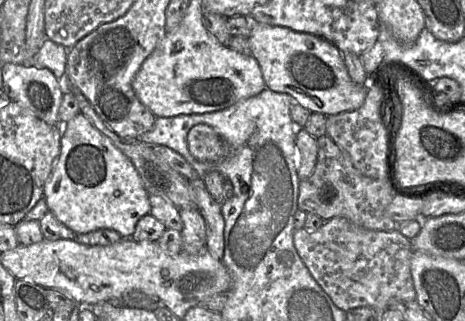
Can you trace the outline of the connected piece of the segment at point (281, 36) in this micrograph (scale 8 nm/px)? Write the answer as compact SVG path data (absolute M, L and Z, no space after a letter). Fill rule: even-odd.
M255 20L248 41L251 55L260 66L266 88L289 94L304 108L325 116L353 111L363 105L367 85L359 85L351 80L342 52L330 41L284 26L261 24Z

